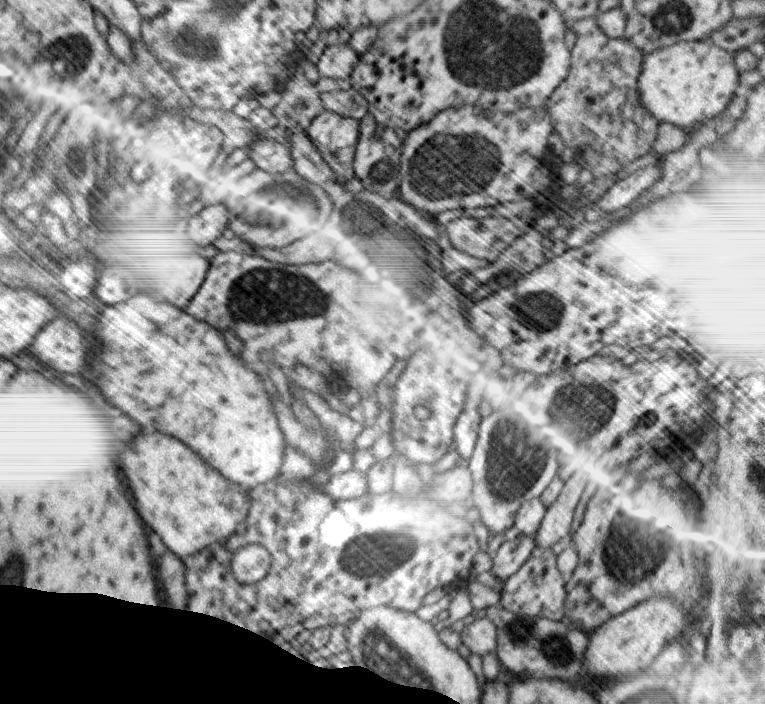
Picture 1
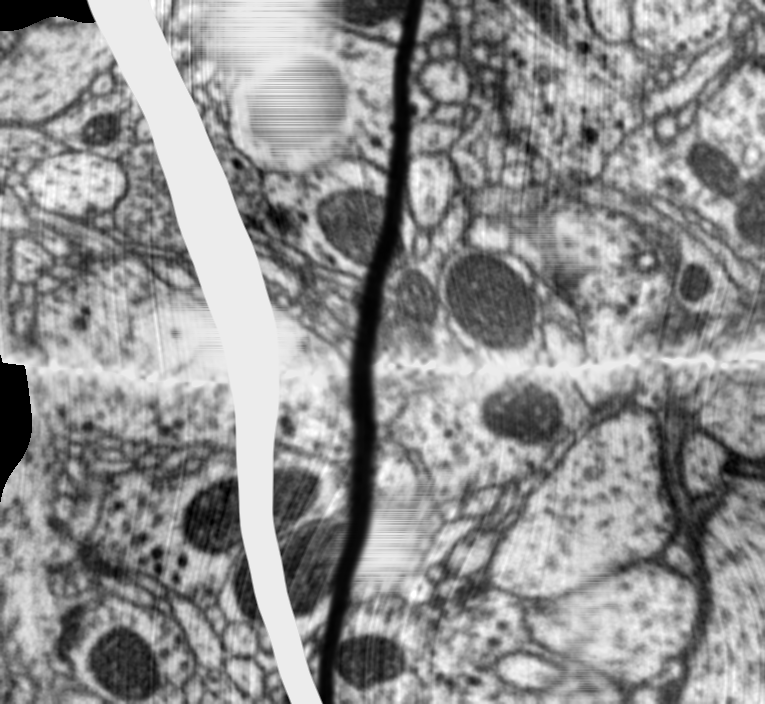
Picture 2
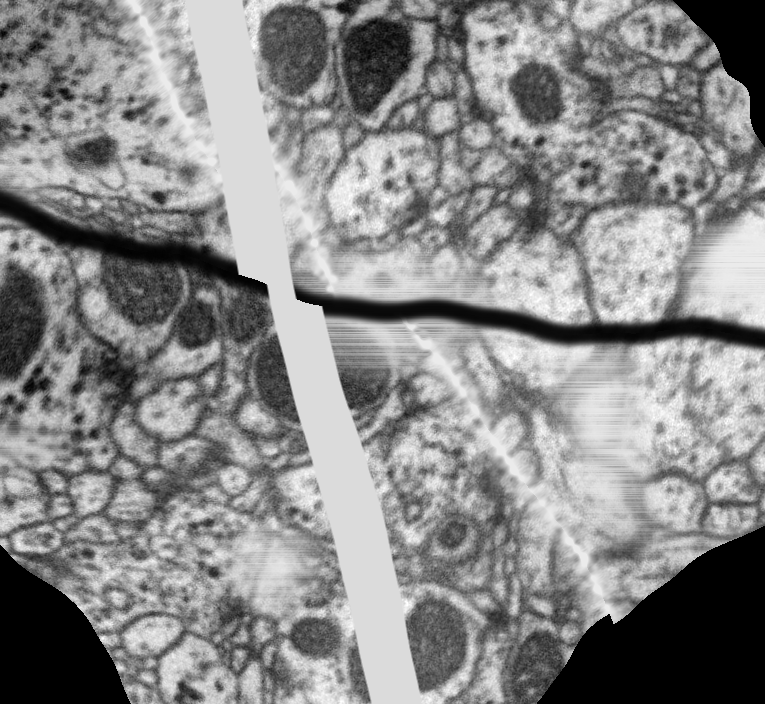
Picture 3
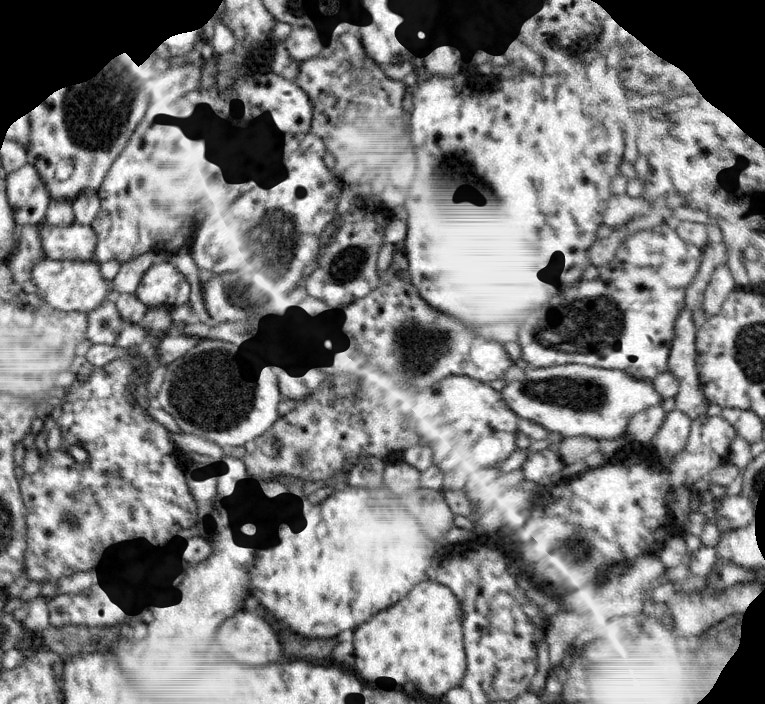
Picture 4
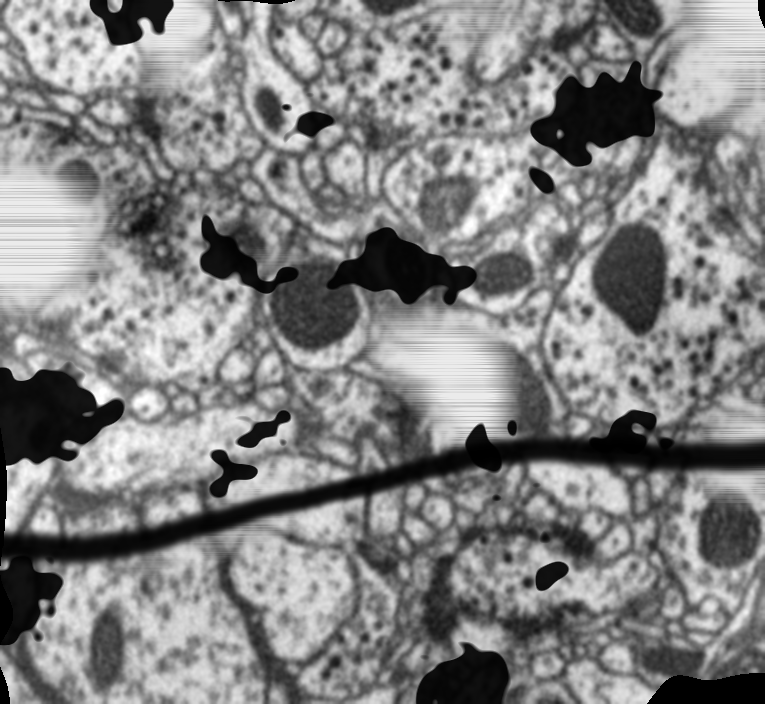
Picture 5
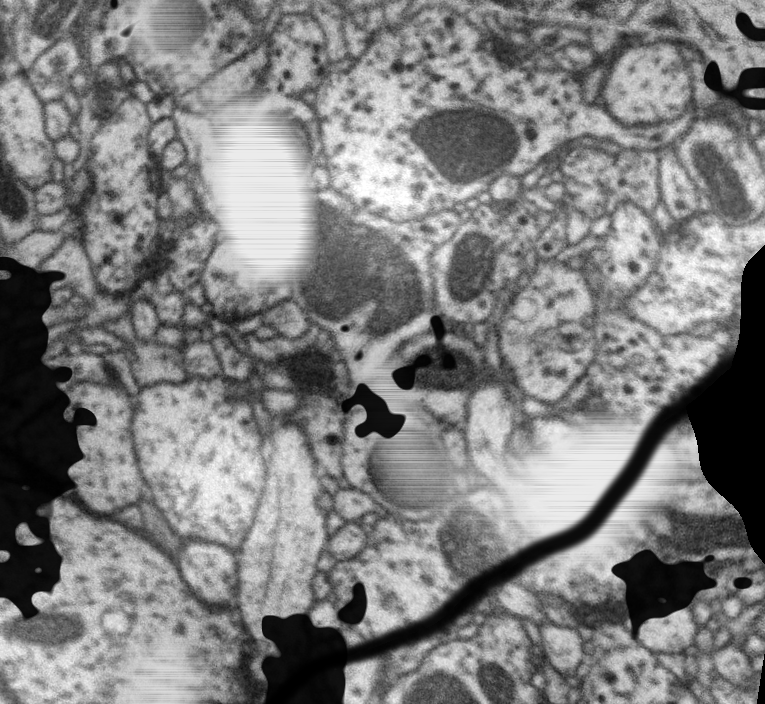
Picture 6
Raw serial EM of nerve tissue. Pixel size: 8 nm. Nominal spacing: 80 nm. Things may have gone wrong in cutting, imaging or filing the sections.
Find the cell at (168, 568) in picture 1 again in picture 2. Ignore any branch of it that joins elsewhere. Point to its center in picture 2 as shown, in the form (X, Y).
(648, 698)

